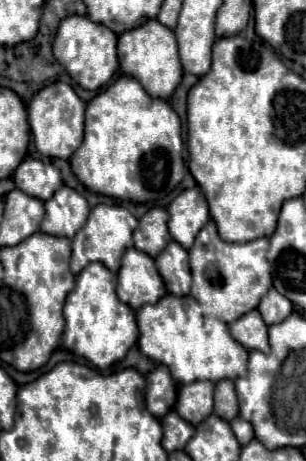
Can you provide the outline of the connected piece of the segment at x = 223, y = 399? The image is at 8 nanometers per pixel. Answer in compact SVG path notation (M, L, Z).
M223 379L215 385L215 415L225 421L231 421L239 415L237 393L231 379Z

